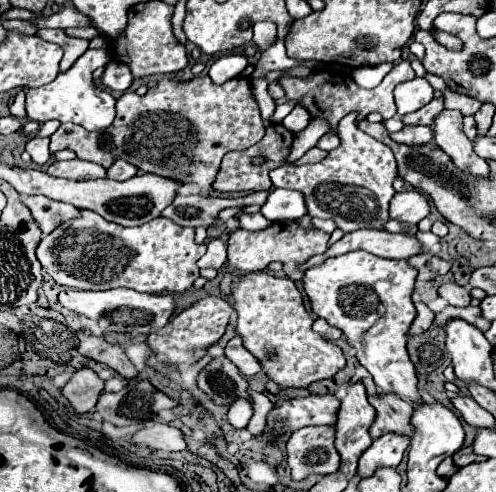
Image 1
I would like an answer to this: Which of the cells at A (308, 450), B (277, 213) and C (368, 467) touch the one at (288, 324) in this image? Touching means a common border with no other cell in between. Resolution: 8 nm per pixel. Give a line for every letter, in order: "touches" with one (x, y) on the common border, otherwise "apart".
A: apart
B: apart
C: apart

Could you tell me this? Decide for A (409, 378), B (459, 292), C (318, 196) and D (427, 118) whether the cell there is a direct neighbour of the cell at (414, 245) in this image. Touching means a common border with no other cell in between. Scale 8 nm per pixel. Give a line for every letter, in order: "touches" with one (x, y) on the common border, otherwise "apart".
A: touches (357, 249)
B: apart
C: touches (363, 228)
D: apart

